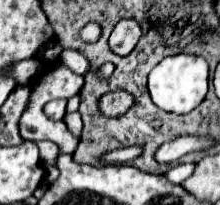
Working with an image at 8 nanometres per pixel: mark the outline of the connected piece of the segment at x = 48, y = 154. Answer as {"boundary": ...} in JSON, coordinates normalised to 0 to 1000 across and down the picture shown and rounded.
{"boundary":[[[150,688],[150,698],[177,717],[177,746],[186,746],[195,795],[250,805],[259,756],[268,756],[268,717],[259,717],[241,688]]]}

